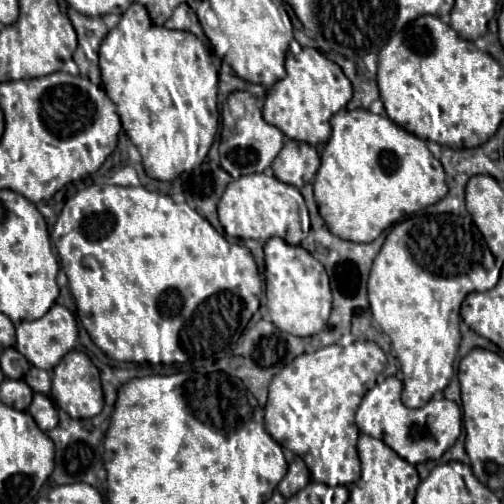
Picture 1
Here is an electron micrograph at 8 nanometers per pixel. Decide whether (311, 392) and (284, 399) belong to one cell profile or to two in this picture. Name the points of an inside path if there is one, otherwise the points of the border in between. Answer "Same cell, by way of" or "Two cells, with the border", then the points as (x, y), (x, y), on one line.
Same cell, by way of (289, 395)

